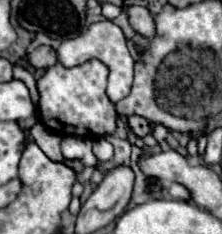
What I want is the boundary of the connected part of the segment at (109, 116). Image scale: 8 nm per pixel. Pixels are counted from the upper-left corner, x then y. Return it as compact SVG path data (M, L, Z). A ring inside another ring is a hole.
M90 59L78 67L66 69L60 63L46 69L46 73L38 79L40 91L40 105L38 117L46 127L62 135L108 135L116 129L116 105L110 103L106 95L106 81L108 81L108 67L98 61Z

